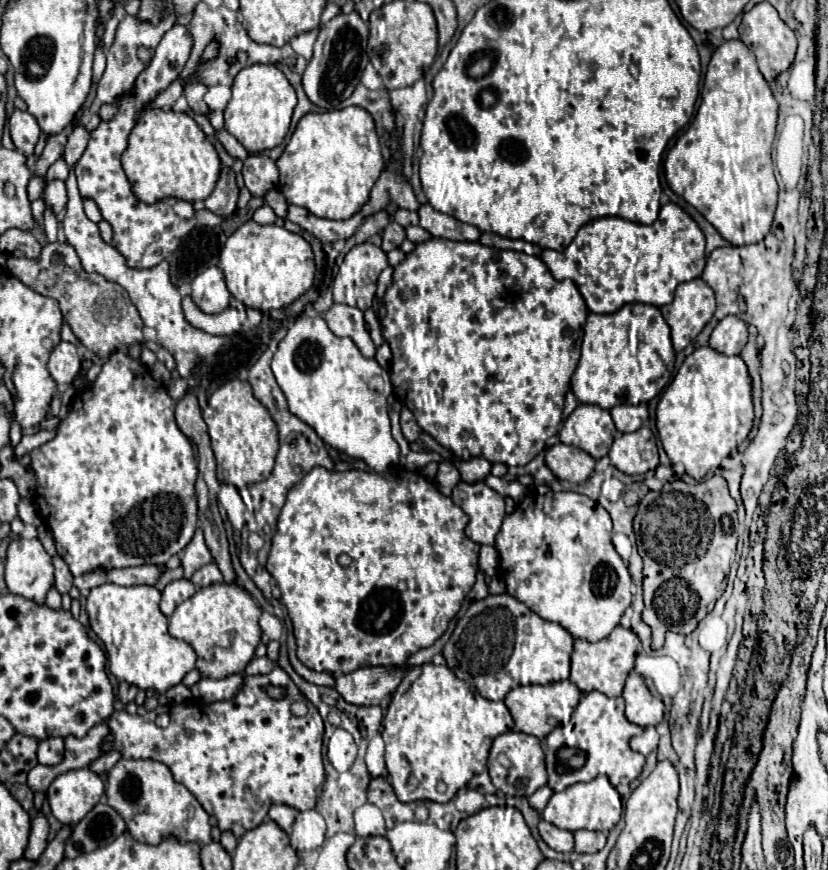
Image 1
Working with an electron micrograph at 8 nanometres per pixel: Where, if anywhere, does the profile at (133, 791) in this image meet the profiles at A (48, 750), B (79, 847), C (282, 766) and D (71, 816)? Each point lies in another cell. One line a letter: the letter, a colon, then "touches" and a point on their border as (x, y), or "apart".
A: apart
B: touches (118, 812)
C: touches (173, 779)
D: touches (104, 790)

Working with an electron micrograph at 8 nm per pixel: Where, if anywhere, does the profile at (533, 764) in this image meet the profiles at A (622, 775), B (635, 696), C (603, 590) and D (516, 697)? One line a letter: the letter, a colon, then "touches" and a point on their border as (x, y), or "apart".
A: touches (544, 762)
B: apart
C: apart
D: touches (528, 733)

